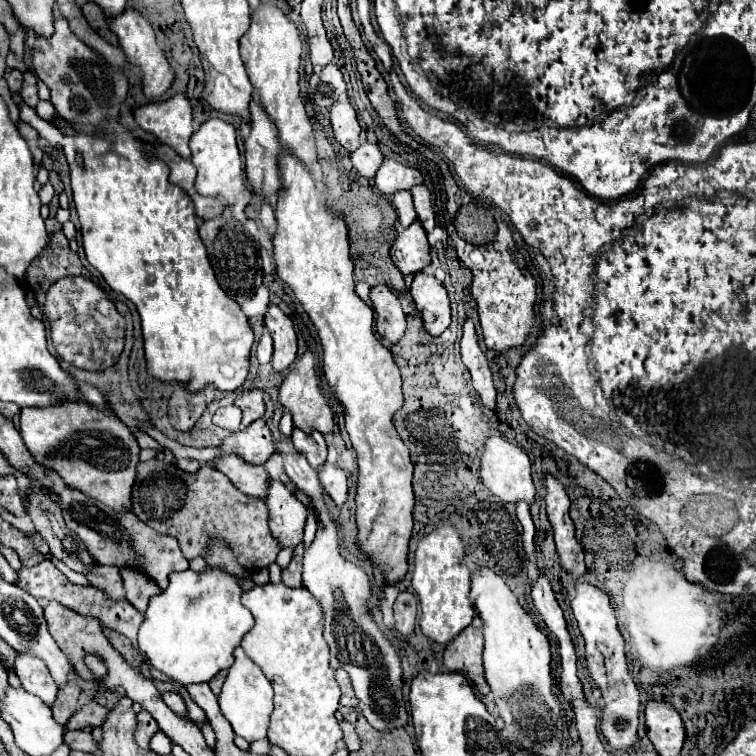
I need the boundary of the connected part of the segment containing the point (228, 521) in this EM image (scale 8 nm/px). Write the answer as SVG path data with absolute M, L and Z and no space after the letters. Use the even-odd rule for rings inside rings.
M156 458L140 462L136 482L132 486L132 512L156 532L174 536L188 560L204 554L206 540L210 536L228 542L238 562L250 572L270 566L282 550L280 542L268 528L264 502L242 494L222 472L208 464L190 474Z

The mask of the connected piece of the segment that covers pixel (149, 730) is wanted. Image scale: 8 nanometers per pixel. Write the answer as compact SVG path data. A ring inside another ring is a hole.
M146 710L138 712L138 724L136 724L136 732L134 732L136 744L140 748L148 748L148 742L150 742L150 738L152 738L154 732L158 732L158 724L150 716L150 712L146 712Z

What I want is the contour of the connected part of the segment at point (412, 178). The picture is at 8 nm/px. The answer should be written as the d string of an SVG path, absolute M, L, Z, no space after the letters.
M386 158L374 176L374 184L382 194L390 196L392 192L410 190L414 184L422 184L422 174L416 168Z

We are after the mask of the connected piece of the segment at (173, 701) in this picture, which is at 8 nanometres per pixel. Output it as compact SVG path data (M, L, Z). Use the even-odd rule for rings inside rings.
M164 692L164 694L162 694L162 698L164 698L164 702L168 704L168 708L170 708L170 710L174 710L174 712L178 712L178 714L184 714L184 712L186 712L184 700L182 700L176 692Z

